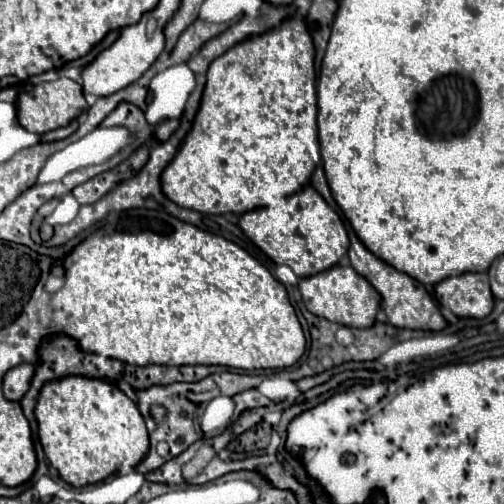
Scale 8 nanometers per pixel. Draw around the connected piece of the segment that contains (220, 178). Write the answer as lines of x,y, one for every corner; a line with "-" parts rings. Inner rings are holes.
287,18
277,28
269,30
269,32
263,32
263,34
255,34
255,38
247,38
247,42
239,42
239,46
233,46
231,50
227,50
227,54
221,54
219,58
215,58
215,62
211,62
211,66
207,70
207,84
205,84
205,90
203,90
203,96
201,96
201,106
199,106
199,112
197,112
197,116
193,120
193,126
187,132
185,140
181,142
175,158
161,172
161,190
163,190
163,194
171,202
175,202
177,206
197,210
197,212
203,212
203,214
227,214
227,212
243,214
247,210
267,206
275,198
291,196
293,192
307,186
315,166
321,162
319,142
317,142
317,94
315,94
315,82
317,82
317,76
315,76
315,46
313,46
313,38
309,34
305,18

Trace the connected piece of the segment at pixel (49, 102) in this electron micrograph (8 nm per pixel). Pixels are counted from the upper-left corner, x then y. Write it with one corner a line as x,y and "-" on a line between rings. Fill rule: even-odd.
57,78
53,82
41,82
31,92
19,92
17,96
17,118
19,124
35,134
45,134
49,130
67,126
73,118
83,114
87,108
87,102
81,92
81,84
69,78

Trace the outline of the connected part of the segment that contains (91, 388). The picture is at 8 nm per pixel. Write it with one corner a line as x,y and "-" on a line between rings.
79,376
45,382
37,396
35,416
47,460
75,488
101,482
119,466
137,466
149,450
149,434
137,404
111,382

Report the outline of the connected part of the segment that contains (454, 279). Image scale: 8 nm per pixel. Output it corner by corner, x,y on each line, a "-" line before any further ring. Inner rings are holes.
485,272
449,276
435,286
437,302
449,308
455,316
465,318
487,316
493,308
493,296
489,294
489,278

